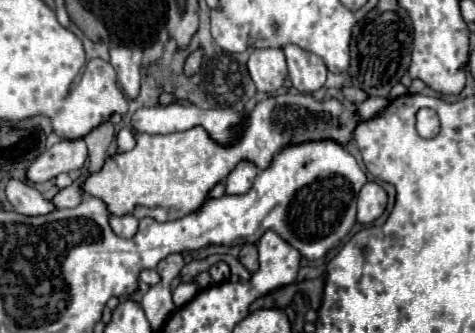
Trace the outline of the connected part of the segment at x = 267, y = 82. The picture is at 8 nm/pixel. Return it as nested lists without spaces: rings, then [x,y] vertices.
[[[252,50],[248,58],[248,72],[254,80],[258,92],[272,94],[282,84],[286,74],[286,58],[282,50]]]

